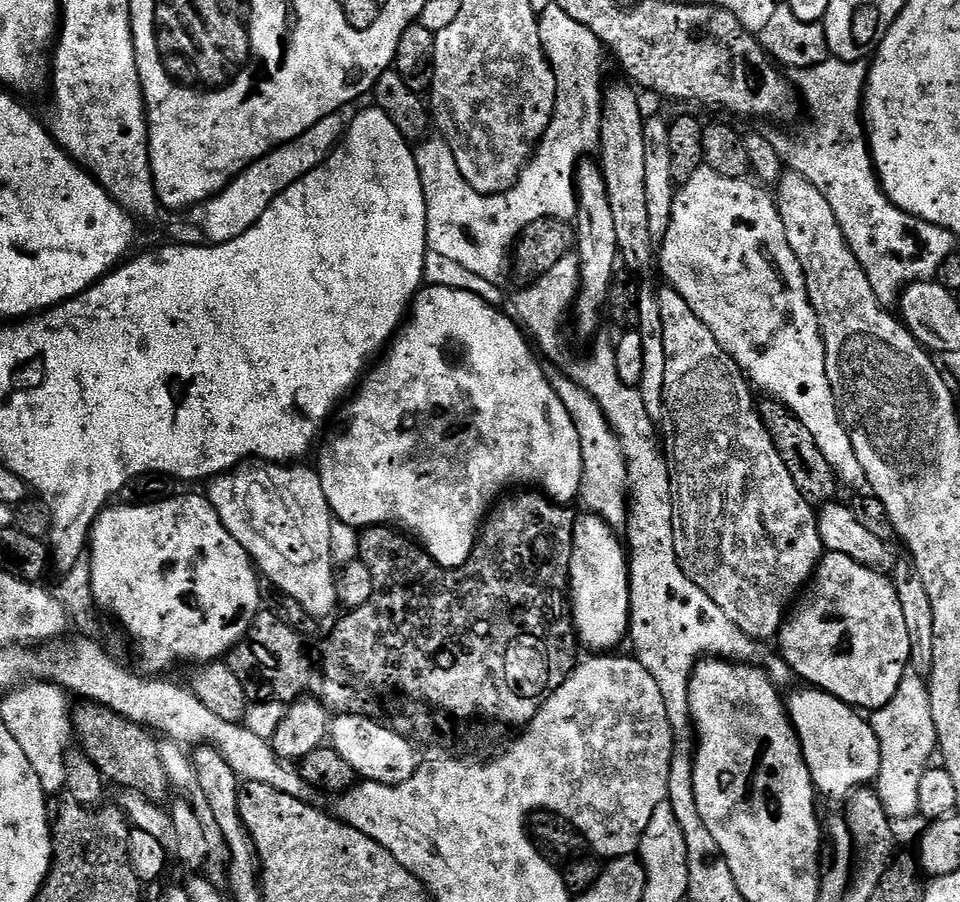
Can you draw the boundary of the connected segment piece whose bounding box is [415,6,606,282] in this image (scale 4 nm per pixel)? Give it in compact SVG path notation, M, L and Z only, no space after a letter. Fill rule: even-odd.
M551 6L538 16L540 21L540 37L544 53L548 55L548 61L552 63L552 69L556 75L556 105L550 126L546 134L532 153L532 159L520 172L516 184L505 192L498 194L482 194L462 178L462 170L458 170L458 162L454 162L454 154L450 146L439 134L429 135L419 141L415 149L416 165L420 181L424 187L426 198L426 238L428 239L428 251L434 254L442 254L473 274L478 278L503 281L504 271L509 271L510 257L513 255L516 242L526 229L534 222L555 218L565 222L576 219L576 166L585 154L592 154L600 147L600 123L602 122L602 84L600 88L600 71L604 68L605 49L598 37L593 32L586 30L582 22L574 22L566 10Z

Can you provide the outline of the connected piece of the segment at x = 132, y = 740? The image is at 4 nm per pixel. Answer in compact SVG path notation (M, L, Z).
M86 702L82 708L72 713L72 727L79 747L100 768L109 785L117 784L117 789L137 792L150 798L155 804L163 805L170 794L166 766L162 766L160 744L148 728L119 716L106 707Z

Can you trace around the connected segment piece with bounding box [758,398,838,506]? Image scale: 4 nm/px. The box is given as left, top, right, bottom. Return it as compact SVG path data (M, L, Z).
M764 398L759 401L760 417L782 458L786 462L786 470L790 470L790 478L794 478L794 486L806 498L809 504L813 506L823 506L831 504L837 499L836 488L838 481L835 470L826 462L826 454L818 450L818 442L814 442L814 437L810 435L810 430L798 422L798 418L793 416L791 410L781 404L775 398Z

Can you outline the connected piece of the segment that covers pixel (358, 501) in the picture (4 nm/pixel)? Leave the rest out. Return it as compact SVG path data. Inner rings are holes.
M424 286L416 293L416 299L412 301L412 307L390 347L383 353L379 363L363 377L362 383L347 401L343 409L344 433L334 437L329 444L319 445L321 448L318 471L322 482L322 494L326 494L335 519L346 522L346 526L357 530L373 526L395 526L415 537L424 551L432 555L434 562L438 562L444 568L457 568L470 558L490 509L505 493L512 490L507 488L512 488L515 484L531 486L548 499L565 506L571 505L571 500L575 501L579 497L582 482L582 446L578 442L578 430L574 430L574 422L570 414L566 414L566 406L562 406L562 398L554 394L554 386L550 386L548 376L544 372L544 364L536 361L537 353L525 329L511 315L503 316L500 311L497 305L488 304L466 290L450 290L446 286Z

